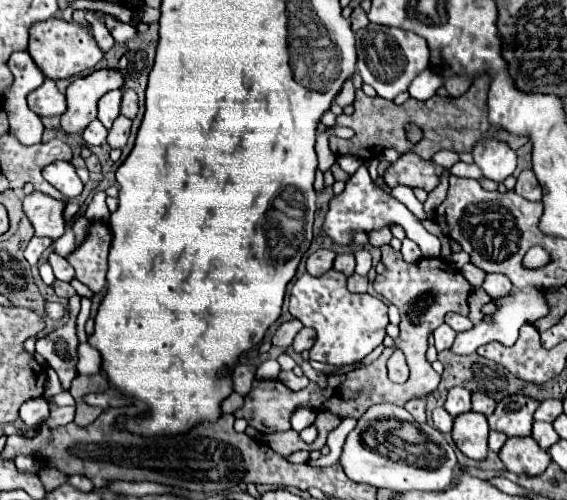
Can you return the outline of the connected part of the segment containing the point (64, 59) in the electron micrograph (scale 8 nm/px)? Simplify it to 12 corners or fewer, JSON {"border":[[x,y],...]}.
{"border":[[38,21],[28,53],[54,81],[92,69],[104,57],[74,21]]}

